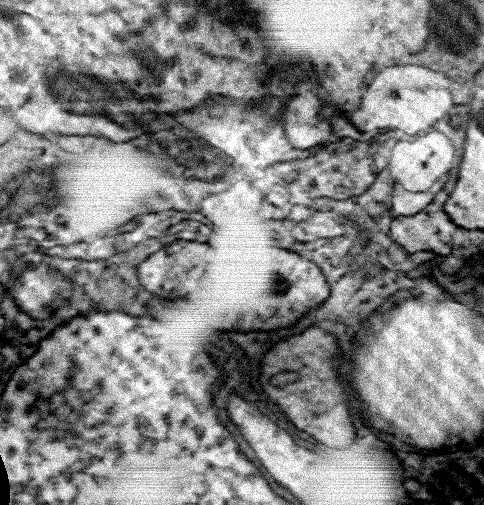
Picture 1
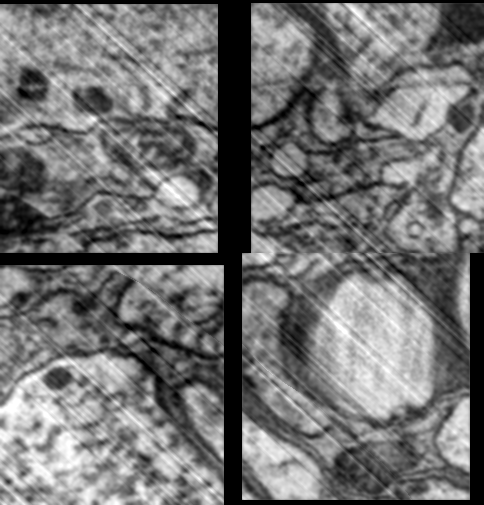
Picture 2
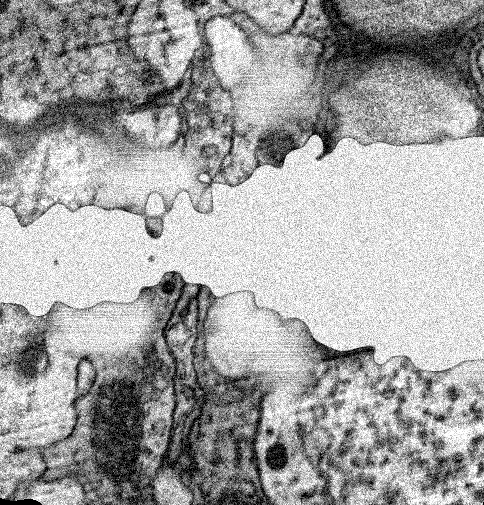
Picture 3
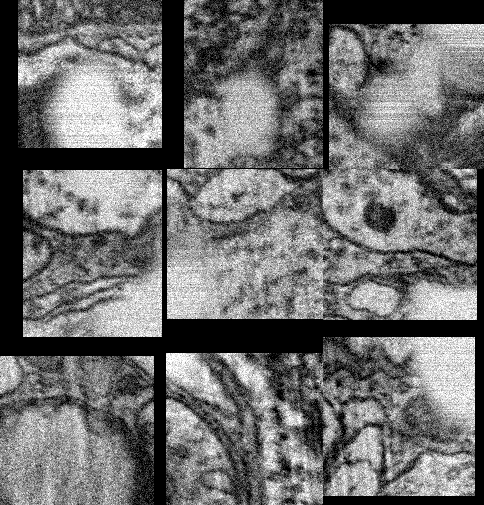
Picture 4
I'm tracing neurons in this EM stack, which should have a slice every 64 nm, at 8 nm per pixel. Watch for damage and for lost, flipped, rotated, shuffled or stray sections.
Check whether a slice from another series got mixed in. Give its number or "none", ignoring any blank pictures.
none

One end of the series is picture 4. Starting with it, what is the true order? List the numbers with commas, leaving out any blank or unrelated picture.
4, 1, 3, 2

